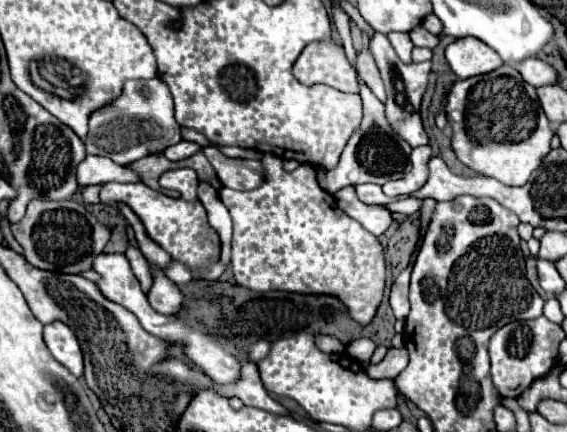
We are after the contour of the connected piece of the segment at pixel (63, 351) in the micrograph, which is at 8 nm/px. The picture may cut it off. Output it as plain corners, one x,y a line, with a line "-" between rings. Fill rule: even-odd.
52,322
52,324
44,326
44,342
60,364
64,364
74,376
78,376
78,378
82,376
84,366
82,366
80,344
78,344
74,332
68,330
66,324

